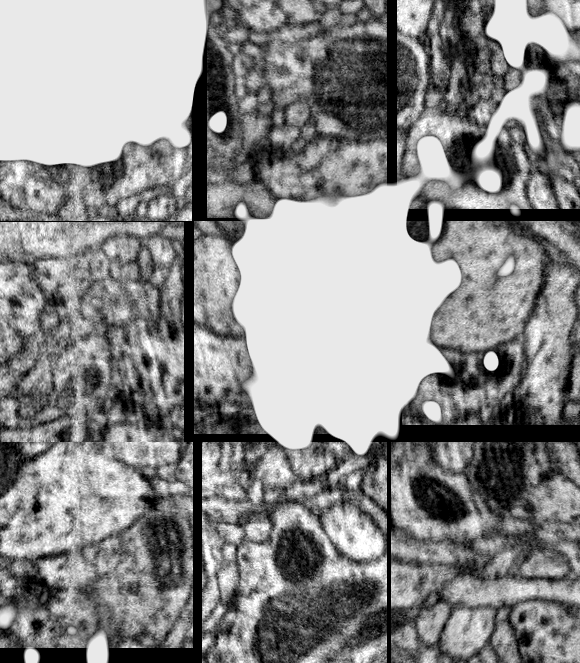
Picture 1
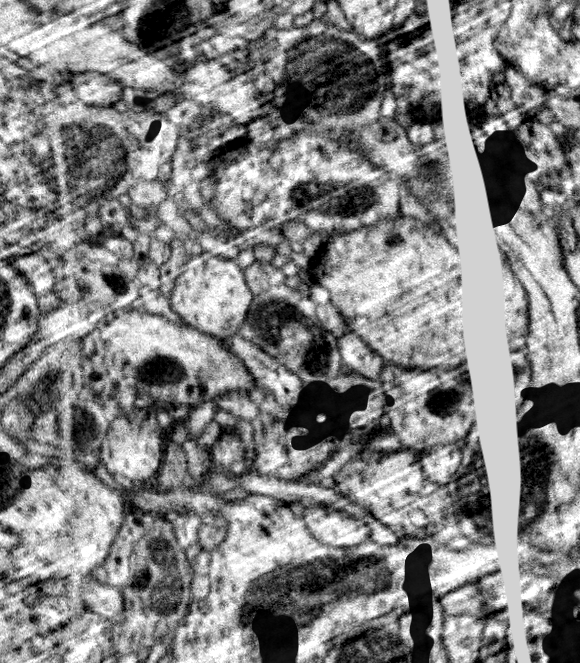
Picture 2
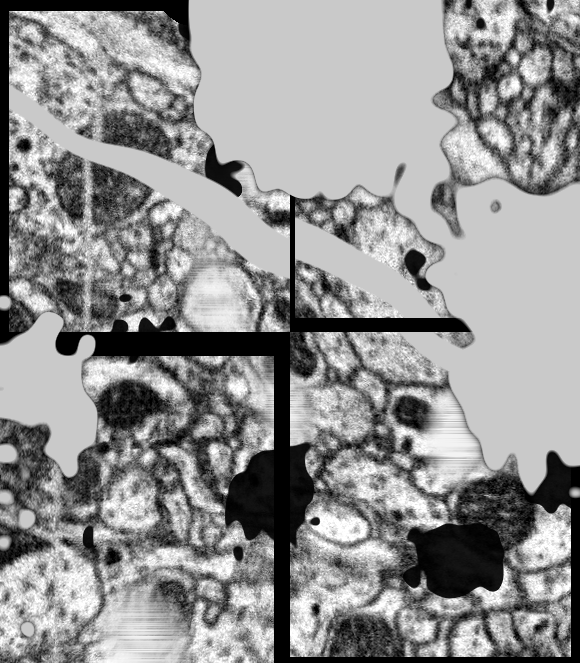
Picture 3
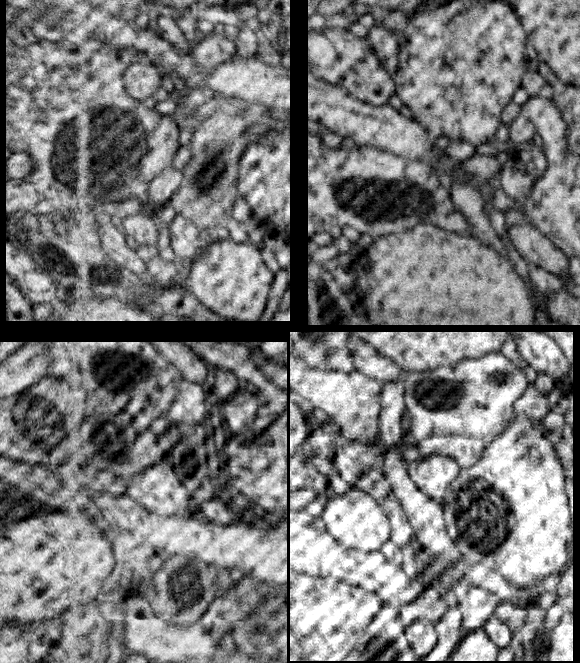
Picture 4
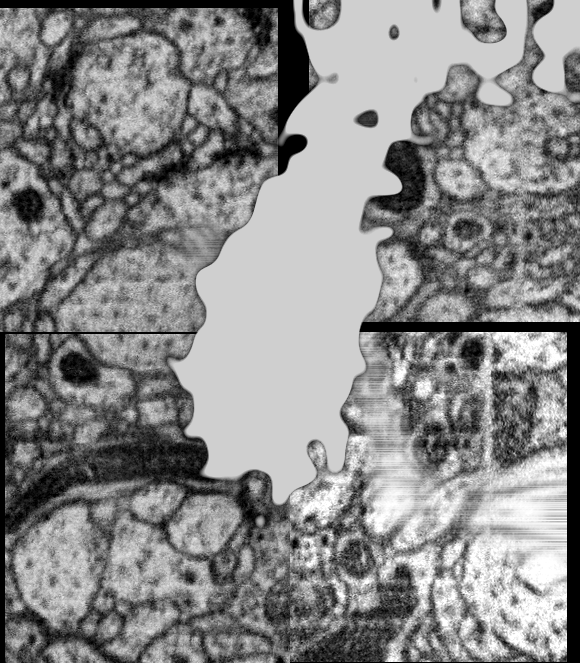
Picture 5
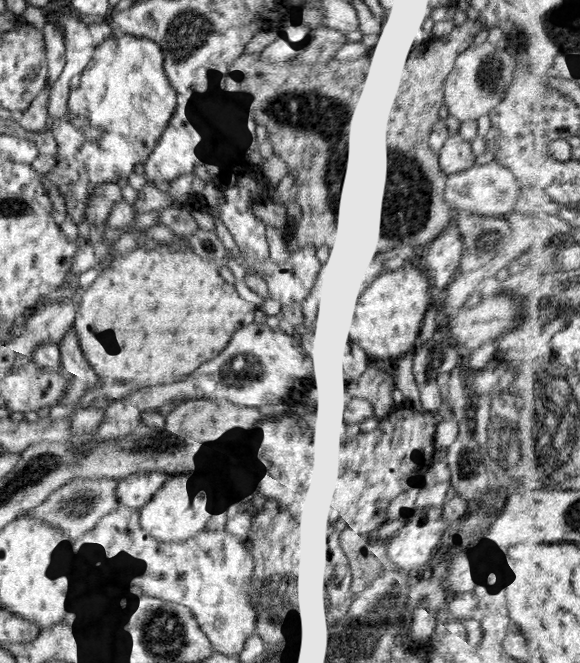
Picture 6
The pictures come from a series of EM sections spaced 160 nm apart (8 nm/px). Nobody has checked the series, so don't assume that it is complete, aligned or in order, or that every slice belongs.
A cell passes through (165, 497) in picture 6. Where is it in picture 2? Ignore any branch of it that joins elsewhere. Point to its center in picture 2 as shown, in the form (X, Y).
(333, 527)

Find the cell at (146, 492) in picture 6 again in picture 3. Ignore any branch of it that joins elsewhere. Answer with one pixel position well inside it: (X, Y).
(438, 477)

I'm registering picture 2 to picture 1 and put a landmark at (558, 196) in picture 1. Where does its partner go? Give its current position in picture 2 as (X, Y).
(546, 206)

